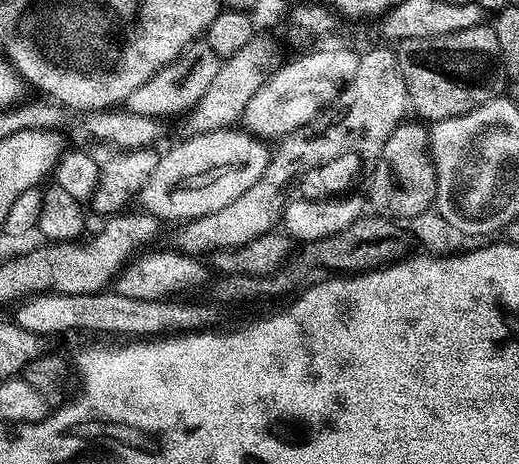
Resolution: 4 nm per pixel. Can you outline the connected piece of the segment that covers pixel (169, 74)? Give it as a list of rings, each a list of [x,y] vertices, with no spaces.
[[[208,40],[193,41],[170,65],[160,69],[151,79],[147,79],[147,83],[143,83],[143,87],[139,87],[139,91],[133,93],[132,112],[141,113],[144,117],[166,119],[197,107],[203,95],[207,95],[207,87],[211,87],[215,75],[219,75],[222,64],[222,57],[209,45]]]

